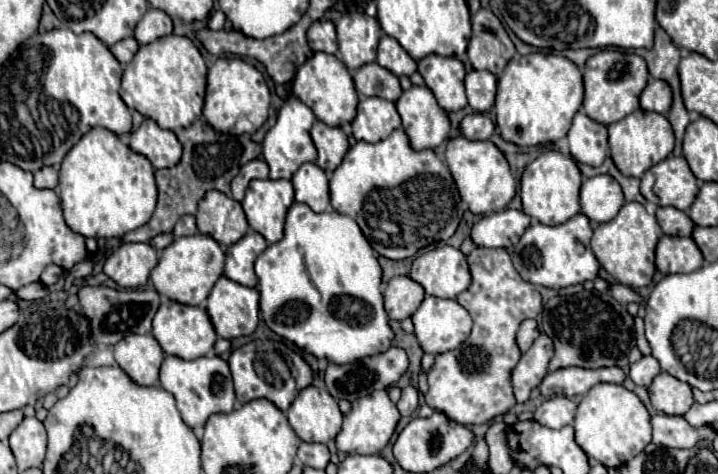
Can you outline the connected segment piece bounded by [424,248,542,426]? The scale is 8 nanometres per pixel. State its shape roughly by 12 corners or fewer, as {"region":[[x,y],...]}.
{"region":[[474,248],[468,340],[436,354],[426,404],[472,426],[516,404],[516,332],[540,292]]}

